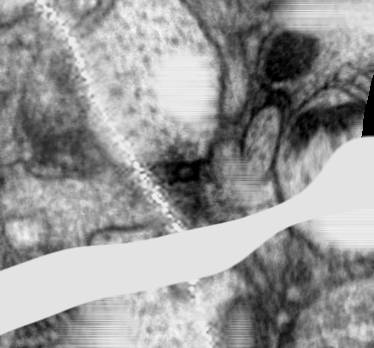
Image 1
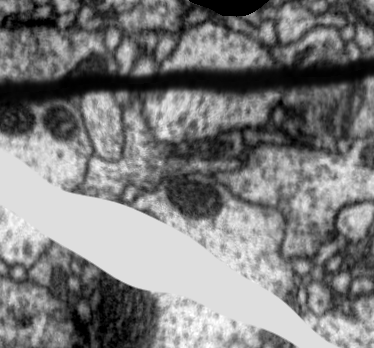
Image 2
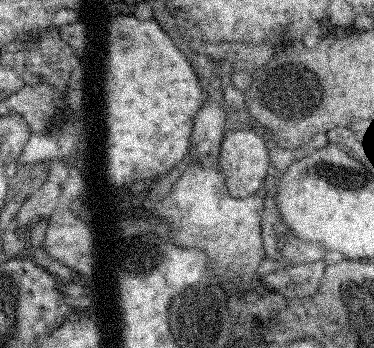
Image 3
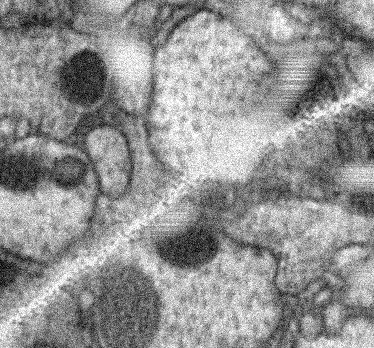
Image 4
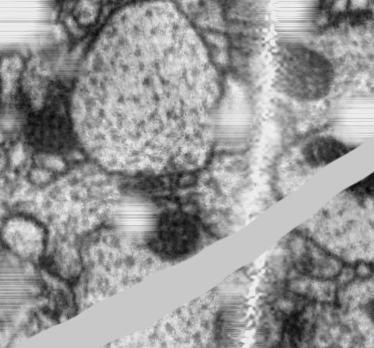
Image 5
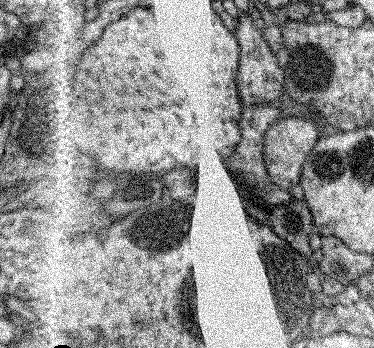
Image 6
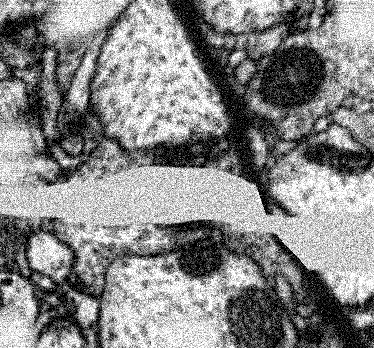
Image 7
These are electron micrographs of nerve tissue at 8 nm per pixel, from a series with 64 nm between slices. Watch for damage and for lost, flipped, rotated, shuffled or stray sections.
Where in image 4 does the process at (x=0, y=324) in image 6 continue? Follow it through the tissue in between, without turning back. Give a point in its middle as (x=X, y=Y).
(x=334, y=314)

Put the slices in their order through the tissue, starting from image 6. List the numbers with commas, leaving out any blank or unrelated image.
6, 4, 2, 1, 5, 7, 3

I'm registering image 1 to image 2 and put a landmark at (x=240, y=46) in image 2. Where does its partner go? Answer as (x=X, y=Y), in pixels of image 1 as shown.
(x=135, y=4)

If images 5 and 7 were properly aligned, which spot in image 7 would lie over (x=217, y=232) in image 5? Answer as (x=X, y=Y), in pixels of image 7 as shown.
(x=240, y=250)

